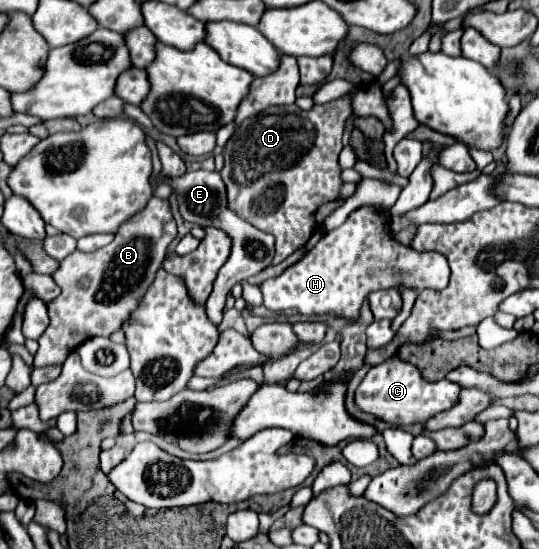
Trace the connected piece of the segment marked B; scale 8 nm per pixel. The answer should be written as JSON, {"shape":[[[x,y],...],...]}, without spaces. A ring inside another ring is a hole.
{"shape":[[[151,197],[147,207],[135,215],[135,219],[123,223],[115,233],[115,239],[93,253],[75,251],[67,255],[55,273],[53,281],[61,287],[61,295],[49,301],[51,323],[39,337],[39,351],[35,353],[35,367],[63,365],[73,349],[83,341],[103,335],[109,337],[123,325],[123,319],[131,315],[135,303],[143,297],[149,283],[155,279],[157,269],[165,257],[169,243],[177,237],[175,219],[167,199]]]}

